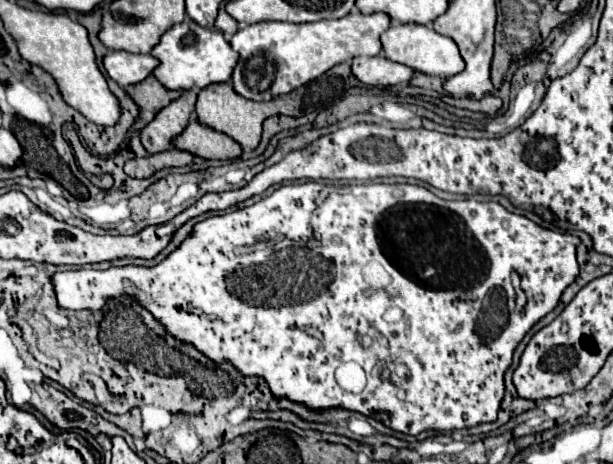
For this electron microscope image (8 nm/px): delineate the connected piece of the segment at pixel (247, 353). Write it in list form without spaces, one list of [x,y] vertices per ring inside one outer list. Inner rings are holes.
[[[304,182],[304,184],[282,186],[272,196],[262,198],[260,202],[248,208],[206,218],[204,222],[194,226],[194,232],[182,242],[178,250],[174,250],[164,262],[160,262],[154,268],[144,268],[144,266],[122,266],[122,268],[108,268],[108,270],[82,268],[82,270],[58,272],[54,274],[52,282],[56,288],[58,304],[70,310],[82,310],[82,308],[100,310],[106,304],[106,300],[114,296],[120,296],[120,294],[136,296],[136,300],[146,310],[150,310],[158,322],[166,326],[168,334],[176,336],[182,342],[194,344],[204,356],[208,356],[214,362],[228,360],[246,376],[262,376],[268,382],[276,398],[286,396],[288,400],[302,402],[314,410],[334,408],[334,406],[356,410],[364,416],[382,420],[382,424],[386,424],[388,428],[404,432],[404,434],[420,434],[424,430],[450,432],[454,428],[470,428],[482,422],[496,420],[496,414],[504,396],[504,372],[512,364],[512,354],[516,346],[540,318],[544,318],[548,312],[556,308],[564,288],[572,284],[578,276],[578,262],[576,262],[578,242],[580,240],[573,234],[560,234],[560,232],[546,230],[524,216],[508,212],[498,202],[476,202],[476,200],[446,202],[434,196],[430,190],[422,186],[412,186],[412,184],[362,184],[362,186],[334,188],[334,186],[320,184],[320,182]],[[512,272],[520,276],[520,290],[526,296],[526,304],[524,304],[526,310],[516,308],[516,292],[510,280]],[[284,296],[300,296],[302,308],[292,308],[292,304],[284,302]],[[384,310],[402,310],[402,314],[398,314],[396,322],[388,322],[384,320]]]

